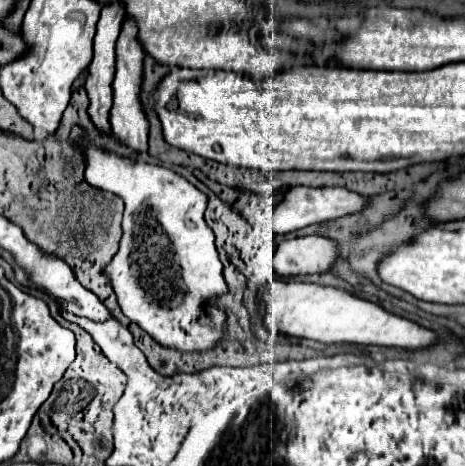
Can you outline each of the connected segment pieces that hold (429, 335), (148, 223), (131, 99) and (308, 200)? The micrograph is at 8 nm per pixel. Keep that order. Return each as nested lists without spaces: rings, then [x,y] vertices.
[[[273,282],[267,286],[265,294],[265,326],[271,330],[271,318],[277,322],[279,332],[319,340],[323,344],[349,342],[349,344],[379,344],[379,346],[405,346],[405,348],[423,348],[435,342],[435,334],[427,328],[417,326],[411,320],[389,314],[381,306],[361,300],[345,290],[305,284],[305,282]]]
[[[89,148],[85,156],[85,180],[91,186],[115,192],[125,202],[125,218],[121,222],[123,236],[119,240],[119,250],[103,270],[117,294],[123,314],[147,334],[151,334],[157,344],[163,344],[171,350],[207,352],[215,348],[215,344],[221,344],[227,336],[227,314],[217,304],[217,298],[227,294],[229,286],[221,272],[223,266],[213,244],[213,230],[203,220],[207,196],[189,184],[183,176],[163,166],[131,162],[97,148]]]
[[[127,16],[123,20],[121,34],[117,38],[117,64],[115,64],[115,80],[113,80],[113,108],[111,108],[111,128],[121,144],[135,152],[147,152],[147,118],[141,112],[139,104],[139,84],[141,84],[141,64],[143,64],[143,48],[137,40],[137,24],[135,18]]]
[[[295,186],[289,188],[289,192],[285,194],[285,198],[275,206],[275,214],[273,214],[273,222],[271,222],[271,232],[277,234],[287,234],[299,228],[305,228],[309,224],[315,222],[325,222],[325,220],[335,220],[341,218],[345,214],[353,214],[359,212],[363,208],[367,198],[349,192],[347,188],[309,188],[309,186]]]

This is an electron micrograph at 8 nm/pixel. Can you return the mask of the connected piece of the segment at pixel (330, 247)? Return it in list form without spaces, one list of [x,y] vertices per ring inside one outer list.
[[[303,236],[281,240],[275,248],[273,266],[283,278],[297,274],[327,272],[337,258],[337,244],[323,236]]]

